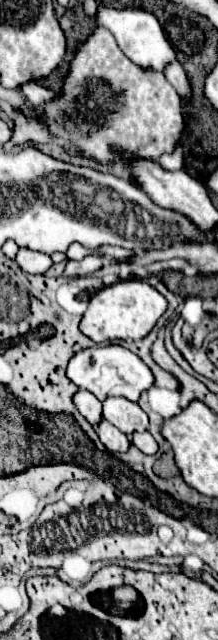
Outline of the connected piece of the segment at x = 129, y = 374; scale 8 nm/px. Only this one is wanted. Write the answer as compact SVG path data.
M109 344L109 346L101 346L101 348L87 348L87 350L77 352L69 360L67 378L75 386L95 394L99 400L105 400L109 396L123 396L131 402L137 402L141 392L149 390L155 380L151 370L147 368L147 364L137 354L133 354L131 350L127 350L119 344Z

